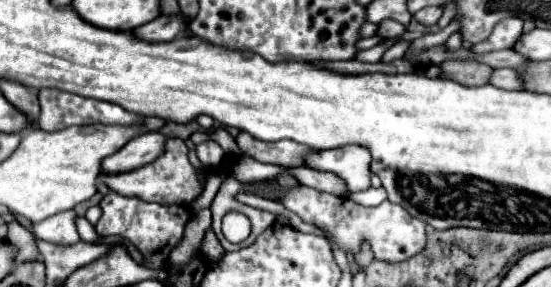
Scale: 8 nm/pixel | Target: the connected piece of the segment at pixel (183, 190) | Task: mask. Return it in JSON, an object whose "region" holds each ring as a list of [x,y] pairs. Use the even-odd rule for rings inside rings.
{"region":[[[168,139],[164,153],[134,171],[128,173],[116,173],[116,175],[100,175],[102,181],[116,193],[124,197],[138,197],[148,203],[160,203],[160,205],[188,205],[192,203],[204,189],[206,183],[206,171],[196,171],[188,159],[188,150],[186,143],[182,139]]]}

